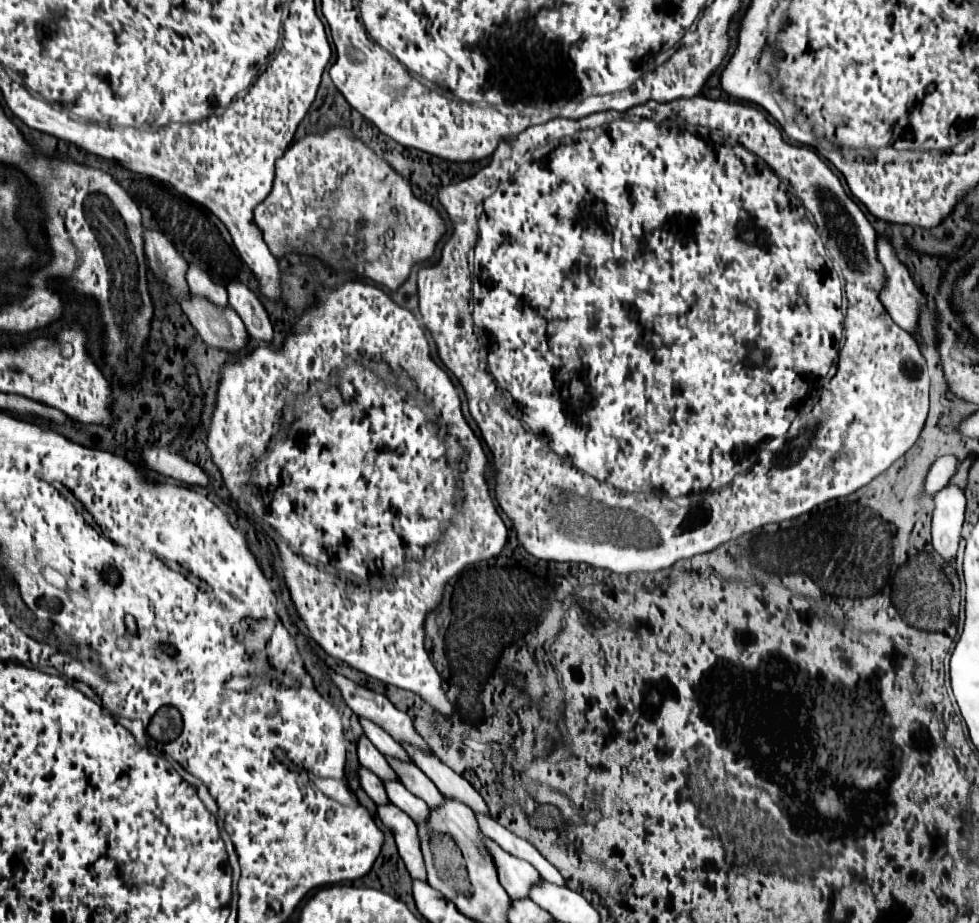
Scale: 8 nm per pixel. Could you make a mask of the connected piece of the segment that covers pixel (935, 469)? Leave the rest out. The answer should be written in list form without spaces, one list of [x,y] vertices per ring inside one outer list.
[[[943,455],[943,457],[939,457],[939,459],[931,465],[931,469],[929,469],[929,473],[927,473],[925,493],[933,495],[933,493],[937,493],[939,489],[943,489],[943,487],[951,481],[951,477],[957,473],[957,467],[959,467],[959,459],[957,459],[955,455]]]

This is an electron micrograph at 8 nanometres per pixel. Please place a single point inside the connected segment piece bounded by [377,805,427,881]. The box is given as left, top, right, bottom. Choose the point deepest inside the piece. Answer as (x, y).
(400, 824)

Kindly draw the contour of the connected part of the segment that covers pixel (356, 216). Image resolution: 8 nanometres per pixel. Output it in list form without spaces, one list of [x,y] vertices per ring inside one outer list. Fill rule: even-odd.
[[[329,127],[325,133],[305,135],[277,159],[273,191],[257,205],[255,225],[277,259],[289,253],[313,255],[333,271],[353,271],[357,277],[367,277],[373,283],[385,285],[389,291],[397,291],[415,265],[433,257],[437,243],[447,231],[437,209],[419,201],[411,193],[409,181],[395,173],[383,157],[355,139],[345,127]]]

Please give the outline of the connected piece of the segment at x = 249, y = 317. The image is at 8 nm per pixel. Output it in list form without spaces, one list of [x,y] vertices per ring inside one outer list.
[[[227,285],[229,291],[229,307],[241,317],[249,337],[271,343],[273,341],[273,325],[263,309],[259,297],[247,285]]]

